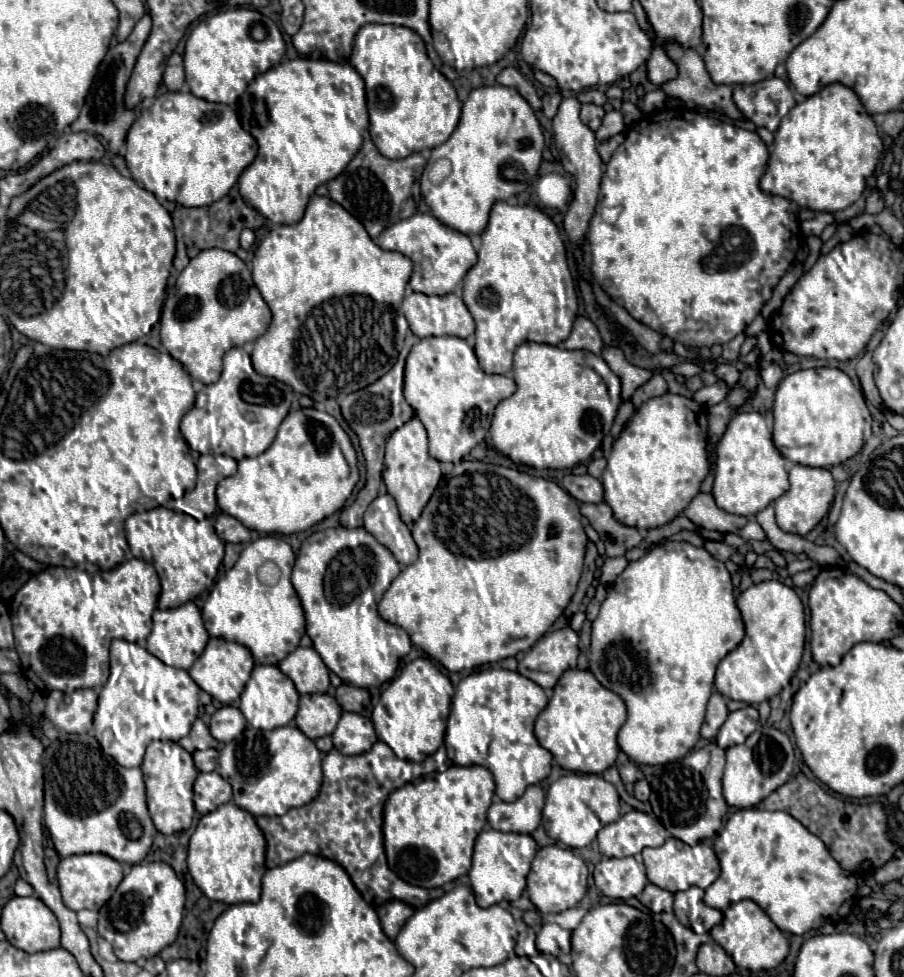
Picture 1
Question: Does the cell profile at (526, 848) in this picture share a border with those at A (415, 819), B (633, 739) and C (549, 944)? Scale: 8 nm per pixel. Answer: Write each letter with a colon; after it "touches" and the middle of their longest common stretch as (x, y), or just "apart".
A: touches (473, 849)
B: apart
C: apart

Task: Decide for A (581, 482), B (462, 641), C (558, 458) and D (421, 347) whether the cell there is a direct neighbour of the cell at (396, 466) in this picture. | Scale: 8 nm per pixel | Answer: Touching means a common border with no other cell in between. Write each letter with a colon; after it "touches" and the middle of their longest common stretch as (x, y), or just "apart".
A: apart
B: touches (428, 500)
C: apart
D: touches (427, 438)

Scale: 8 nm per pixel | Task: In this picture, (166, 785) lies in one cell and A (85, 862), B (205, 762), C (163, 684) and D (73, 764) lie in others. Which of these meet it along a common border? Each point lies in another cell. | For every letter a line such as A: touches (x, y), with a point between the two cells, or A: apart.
A: apart
B: touches (194, 763)
C: touches (153, 741)
D: touches (146, 802)

